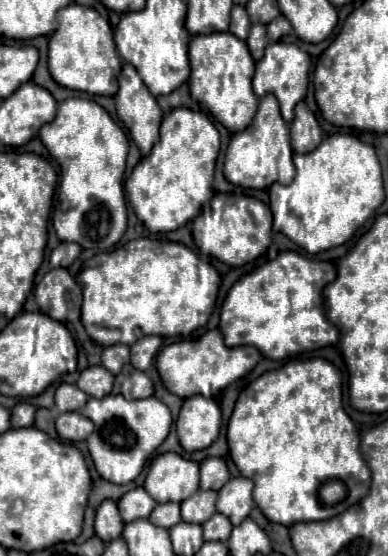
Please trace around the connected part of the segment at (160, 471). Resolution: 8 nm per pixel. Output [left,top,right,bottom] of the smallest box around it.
[144,452,198,502]

